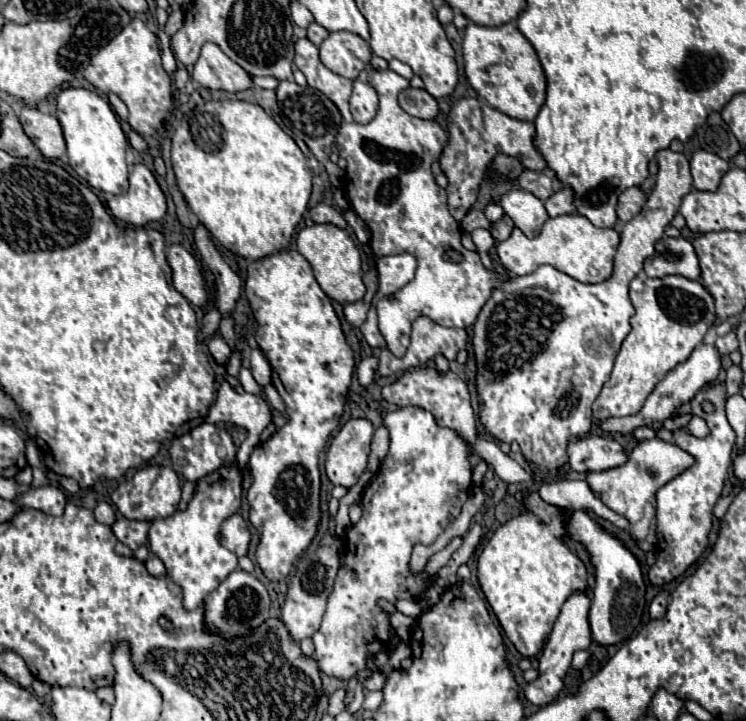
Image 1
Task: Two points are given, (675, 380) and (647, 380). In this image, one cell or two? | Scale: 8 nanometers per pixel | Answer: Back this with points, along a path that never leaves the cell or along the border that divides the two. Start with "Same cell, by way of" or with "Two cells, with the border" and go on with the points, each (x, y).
Two cells, with the border (643, 408), (647, 398), (653, 393), (657, 384), (667, 375), (667, 372), (674, 370), (675, 366), (687, 360), (689, 356)

